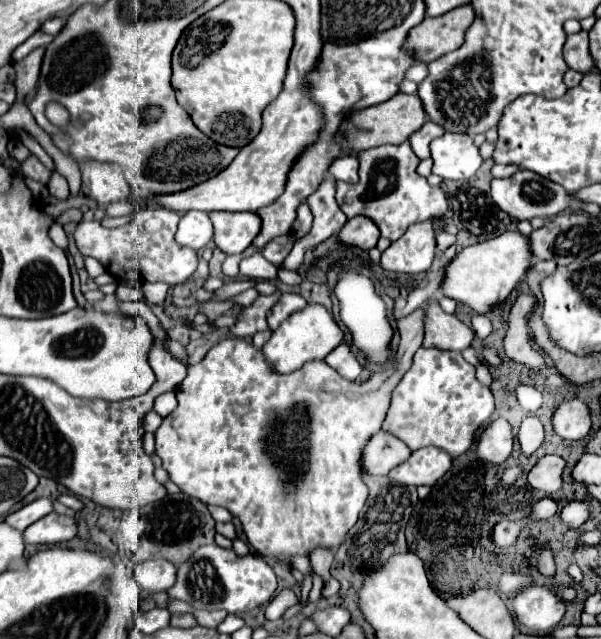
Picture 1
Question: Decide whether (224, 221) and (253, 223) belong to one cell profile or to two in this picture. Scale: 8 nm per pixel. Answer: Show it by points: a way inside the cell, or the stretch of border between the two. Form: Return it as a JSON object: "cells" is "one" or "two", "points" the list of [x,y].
{"cells":"one","points":[[239,220]]}

